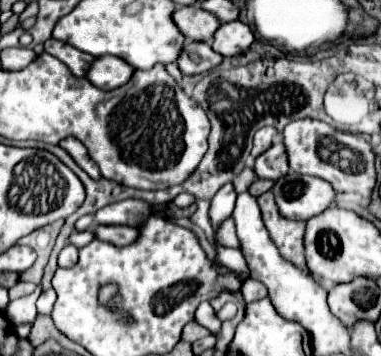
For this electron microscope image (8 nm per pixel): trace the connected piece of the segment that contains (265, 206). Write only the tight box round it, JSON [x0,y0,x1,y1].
[257,192,305,268]

